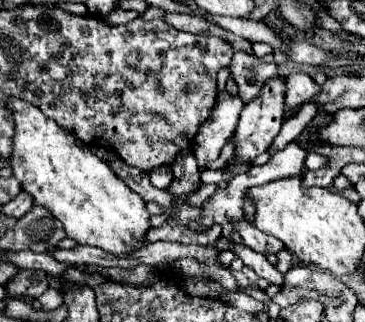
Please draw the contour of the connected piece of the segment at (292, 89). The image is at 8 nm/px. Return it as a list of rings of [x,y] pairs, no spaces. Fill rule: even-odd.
[[[291,73],[285,79],[285,111],[293,111],[293,107],[299,107],[301,103],[313,99],[319,93],[321,93],[321,87],[311,75]]]

